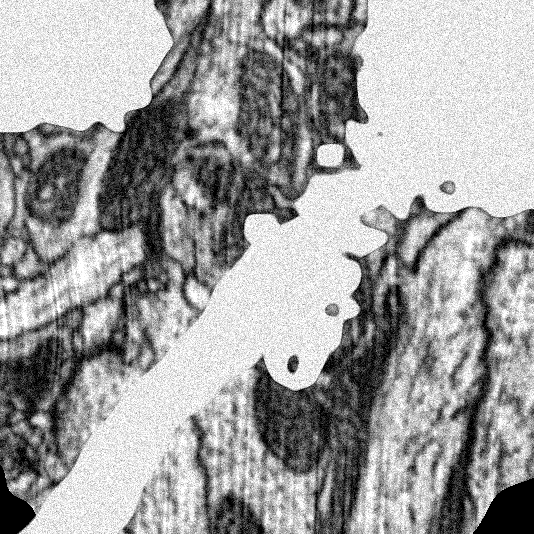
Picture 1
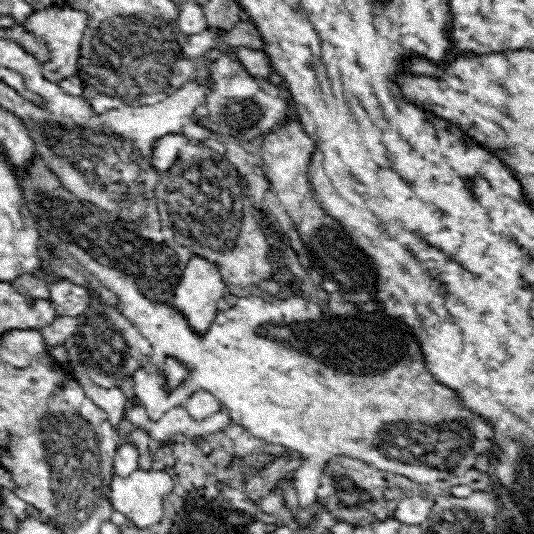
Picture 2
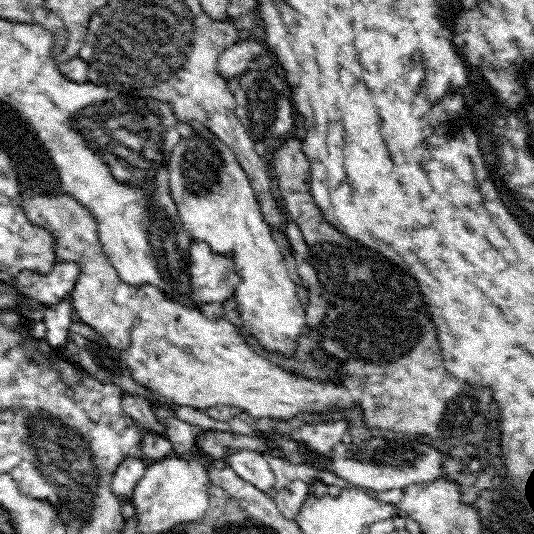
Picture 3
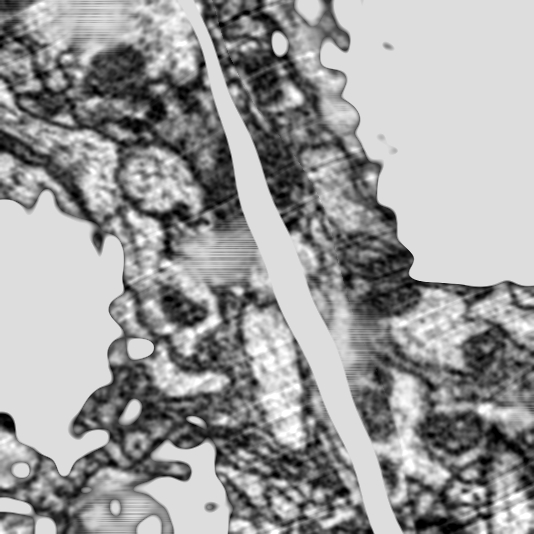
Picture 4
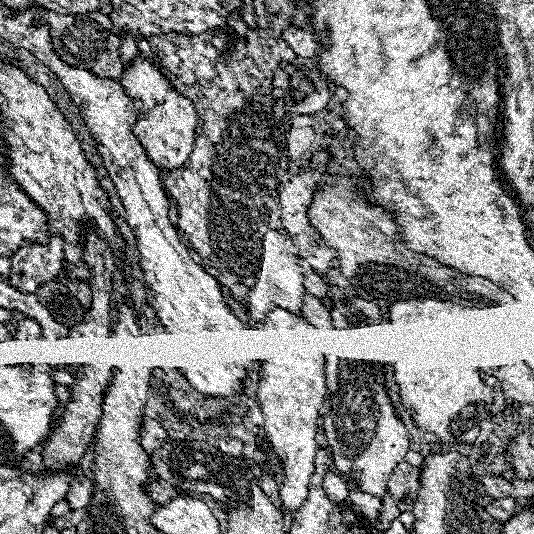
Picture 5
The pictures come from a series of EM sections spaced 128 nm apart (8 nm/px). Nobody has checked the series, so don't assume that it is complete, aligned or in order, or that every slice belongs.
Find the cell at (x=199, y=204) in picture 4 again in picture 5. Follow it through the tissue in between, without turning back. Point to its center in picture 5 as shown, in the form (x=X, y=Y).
(x=168, y=127)

